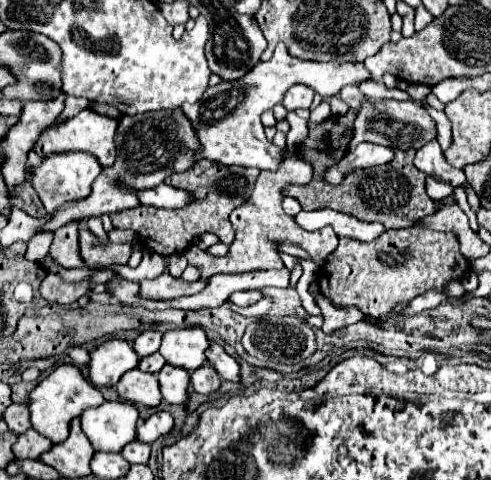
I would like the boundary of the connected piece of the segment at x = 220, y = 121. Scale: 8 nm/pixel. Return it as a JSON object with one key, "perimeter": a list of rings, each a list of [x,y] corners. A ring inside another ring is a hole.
{"perimeter":[[[277,43],[275,53],[269,61],[257,63],[245,77],[237,81],[221,81],[215,87],[209,87],[201,101],[183,105],[185,115],[191,119],[193,127],[199,133],[203,151],[201,159],[211,159],[221,165],[239,165],[239,167],[255,167],[259,171],[273,171],[283,163],[283,149],[267,141],[264,126],[261,123],[261,113],[270,110],[281,101],[281,97],[295,83],[305,83],[315,89],[321,97],[333,97],[345,85],[355,85],[363,79],[369,79],[369,71],[363,63],[317,63],[293,57],[287,53],[285,45]]]}

